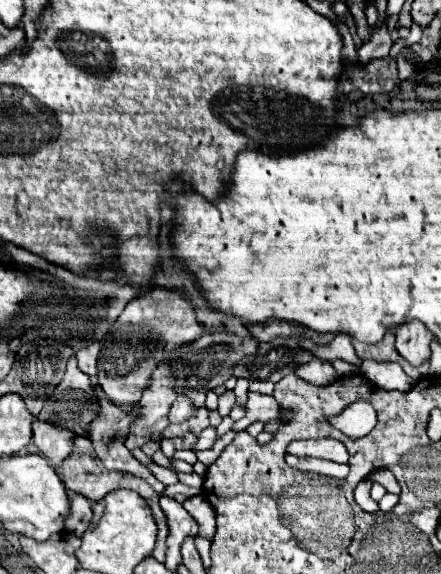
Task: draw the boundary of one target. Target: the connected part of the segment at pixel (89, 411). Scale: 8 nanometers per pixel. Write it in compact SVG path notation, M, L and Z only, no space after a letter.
M75 355L67 362L66 373L54 395L46 401L38 419L56 423L60 427L86 427L96 417L96 391L90 385L90 377L77 366Z

